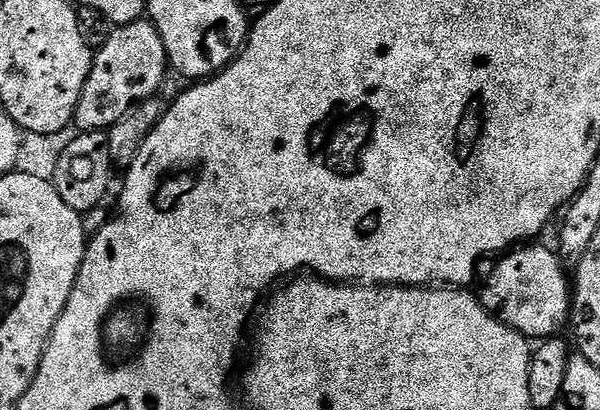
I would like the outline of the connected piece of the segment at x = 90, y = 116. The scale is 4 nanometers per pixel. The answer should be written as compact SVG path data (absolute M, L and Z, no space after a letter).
M142 19L132 21L129 25L119 25L112 30L113 34L106 39L93 54L93 66L87 75L87 83L83 87L83 95L79 95L77 110L73 116L73 124L82 133L100 133L108 130L109 126L117 124L131 107L142 105L162 92L161 84L165 81L165 72L170 72L169 56L163 47L163 39L152 21Z

